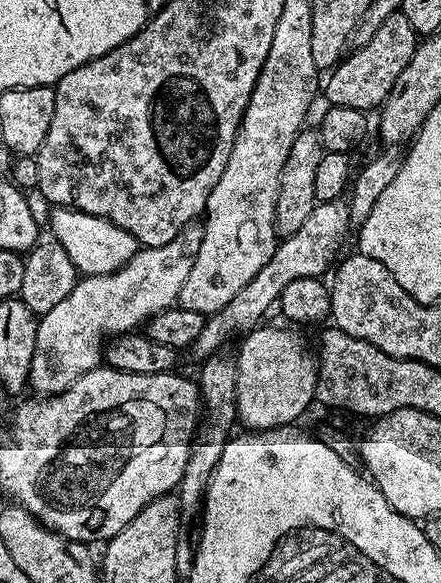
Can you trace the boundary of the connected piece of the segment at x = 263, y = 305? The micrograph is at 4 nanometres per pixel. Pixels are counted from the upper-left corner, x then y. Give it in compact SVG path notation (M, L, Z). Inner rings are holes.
M345 200L323 201L314 206L312 215L304 219L300 231L290 237L282 237L274 249L272 259L260 267L258 274L228 303L223 309L211 312L206 318L204 331L200 331L200 339L196 339L192 346L192 353L198 359L214 356L223 348L225 341L230 341L234 336L251 333L263 324L262 316L278 304L278 296L293 283L295 279L308 279L309 277L322 277L325 269L330 264L335 264L336 258L343 252L342 244L346 241L346 232L352 228L350 207ZM334 256L335 261L334 261ZM334 261L334 262L333 262ZM238 333L238 334L237 334Z

